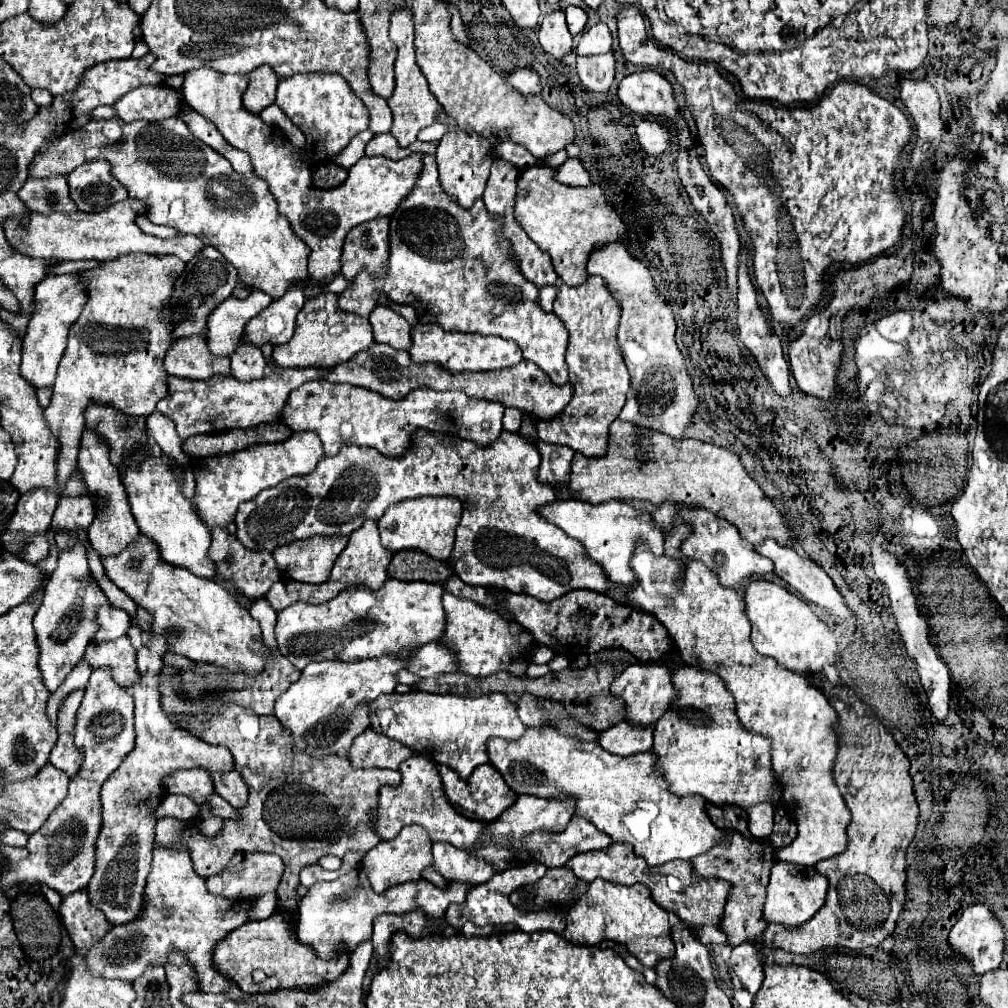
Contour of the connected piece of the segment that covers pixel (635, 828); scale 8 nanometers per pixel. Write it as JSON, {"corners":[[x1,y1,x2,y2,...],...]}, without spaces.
{"corners":[[527,727,525,735,517,741,505,741,505,739,491,739,489,741,489,759,491,765,503,775,505,783,517,793,517,795,535,795,543,799,575,799,575,815,591,821,597,829,611,835,615,841,631,843,635,853,645,857,651,865,663,865,673,859,693,859,697,855,709,853,711,847,715,847,719,841,725,841,725,833,719,831,707,811,707,799,701,797,679,797,669,791,669,783,661,779,661,771,657,771,657,755,655,751,635,753,629,757,619,757,607,753,601,745,579,741,569,735,561,735,561,731,553,727,541,727,533,729]]}

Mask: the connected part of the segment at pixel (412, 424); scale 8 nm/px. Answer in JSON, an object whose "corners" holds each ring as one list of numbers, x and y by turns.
{"corners":[[307,381,291,391,291,399,285,405,291,411,289,421,283,417,287,427,293,431,315,431,321,435,325,455,337,455,343,445,367,445,375,447,387,457,401,457,411,449,411,435,417,429,451,433,461,439,469,439,479,447,489,447,495,443,503,431,501,419,505,407,487,399,471,399,463,391,433,391,415,389,405,399,393,401,381,393,369,391,365,387,355,387,347,383,325,383]]}

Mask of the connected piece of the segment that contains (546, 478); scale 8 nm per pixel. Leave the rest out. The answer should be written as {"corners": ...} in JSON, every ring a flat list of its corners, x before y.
{"corners":[[537,441,537,449,541,455,539,479,553,487,565,485,569,481,571,459,573,459,575,451,565,445,549,445,543,441]]}

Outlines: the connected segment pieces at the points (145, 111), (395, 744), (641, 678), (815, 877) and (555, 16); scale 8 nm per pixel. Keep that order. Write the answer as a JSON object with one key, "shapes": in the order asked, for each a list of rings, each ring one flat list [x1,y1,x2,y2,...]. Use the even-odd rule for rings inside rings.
{"shapes":[[[161,83,161,85,141,85,123,95,113,107,121,121,131,123,137,119,179,117,179,113,183,111,183,101,171,87]],[[371,727,363,731,349,749,349,759,353,767,397,769,411,755,415,755,411,747,405,747,403,743,379,731,373,731]],[[629,665,611,685,611,693,625,699,625,719,637,725,649,725,661,719,669,705,677,699,679,691,671,683,673,671,667,665]],[[775,861,775,865,771,867,771,881,767,887,763,919,767,923,779,923,785,927,799,927,825,905,827,887,829,887,829,881,825,879,825,875,817,873,815,867,797,867,791,863]],[[553,11,541,21,539,43,543,51,551,53,555,59,563,59,571,51,571,33,567,29,563,11]]]}

